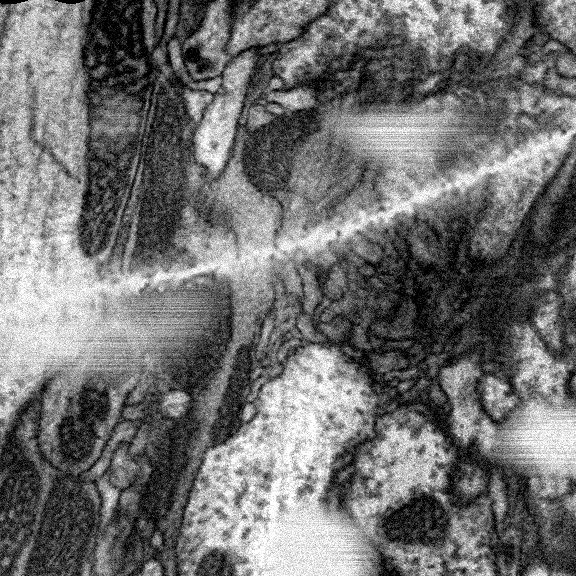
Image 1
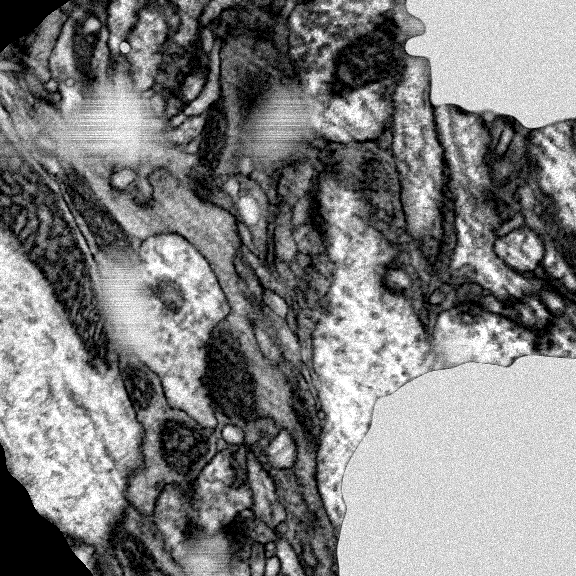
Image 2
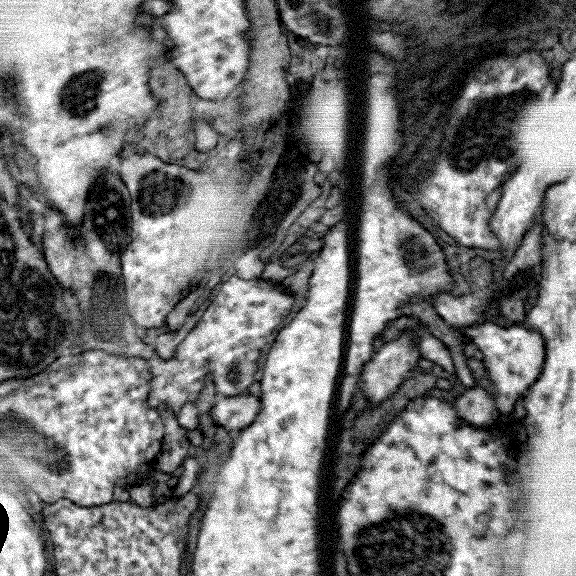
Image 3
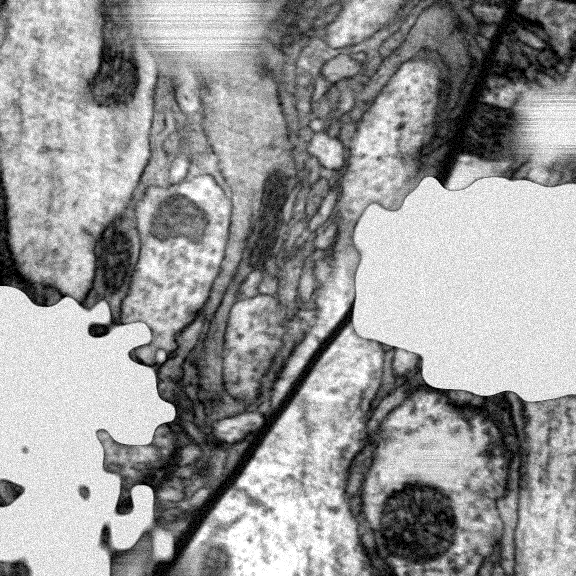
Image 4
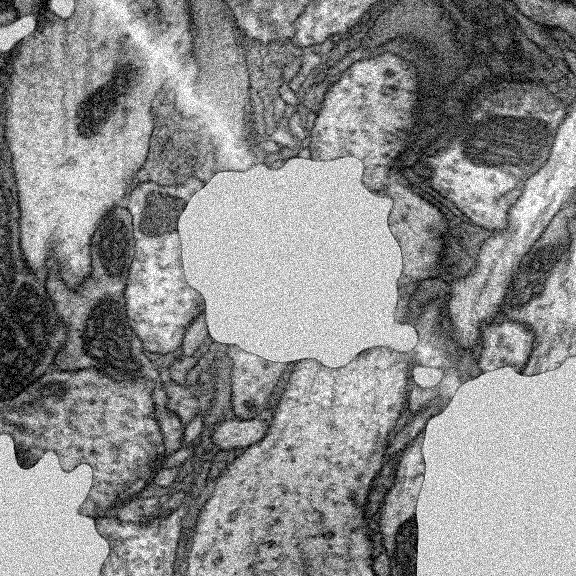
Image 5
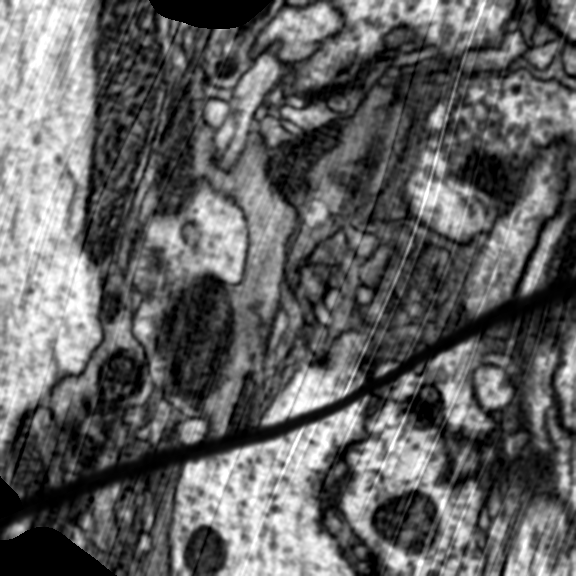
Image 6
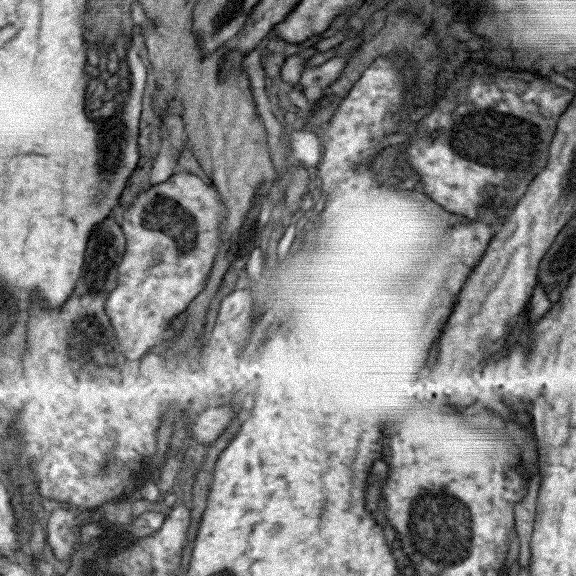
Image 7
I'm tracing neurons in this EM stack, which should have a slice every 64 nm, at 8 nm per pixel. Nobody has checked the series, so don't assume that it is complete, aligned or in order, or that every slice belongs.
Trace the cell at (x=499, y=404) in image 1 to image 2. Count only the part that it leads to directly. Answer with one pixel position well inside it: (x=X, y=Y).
(x=521, y=249)

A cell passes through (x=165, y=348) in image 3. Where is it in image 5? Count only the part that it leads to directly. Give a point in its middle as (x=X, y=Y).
(x=178, y=369)

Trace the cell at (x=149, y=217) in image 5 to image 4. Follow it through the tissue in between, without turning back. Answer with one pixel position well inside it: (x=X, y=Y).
(x=184, y=234)

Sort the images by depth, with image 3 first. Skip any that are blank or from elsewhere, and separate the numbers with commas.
3, 5, 4, 7, 2, 6, 1

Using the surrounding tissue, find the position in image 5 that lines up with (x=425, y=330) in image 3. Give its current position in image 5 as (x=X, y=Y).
(x=435, y=334)

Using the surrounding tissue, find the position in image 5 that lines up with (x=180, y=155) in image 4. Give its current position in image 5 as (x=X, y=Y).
(x=176, y=157)

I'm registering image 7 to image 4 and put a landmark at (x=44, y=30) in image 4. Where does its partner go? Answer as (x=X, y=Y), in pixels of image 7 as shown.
(x=27, y=57)

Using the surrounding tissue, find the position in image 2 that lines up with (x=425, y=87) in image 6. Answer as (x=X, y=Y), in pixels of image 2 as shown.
(x=271, y=34)

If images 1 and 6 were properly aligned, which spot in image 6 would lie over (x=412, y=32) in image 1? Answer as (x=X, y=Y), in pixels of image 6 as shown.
(x=418, y=45)

